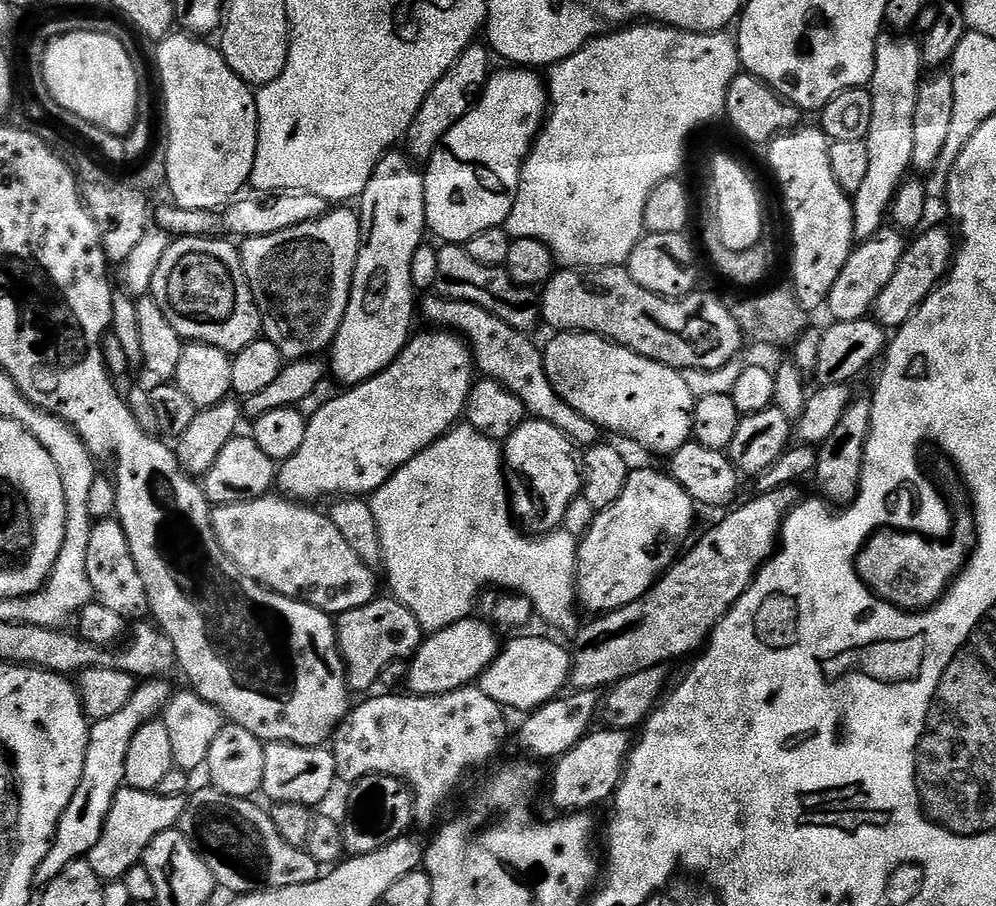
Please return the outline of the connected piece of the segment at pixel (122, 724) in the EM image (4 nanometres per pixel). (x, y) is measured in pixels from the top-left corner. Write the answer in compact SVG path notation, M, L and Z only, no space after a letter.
M153 678L137 683L136 689L130 694L130 702L118 710L118 714L110 714L110 718L97 720L88 729L88 745L86 746L86 762L82 770L82 782L78 782L78 790L74 790L74 798L70 798L70 806L62 814L62 818L56 827L56 837L52 840L50 850L46 858L36 871L36 884L43 886L54 882L70 862L82 860L87 857L90 850L94 850L98 838L102 838L102 830L106 826L106 818L110 814L110 806L114 806L114 798L120 788L125 787L124 775L126 774L126 754L130 751L130 738L138 734L138 730L147 722L147 720L157 719L163 713L164 708L168 705L168 700L174 695L174 688L168 685L169 681L164 678Z

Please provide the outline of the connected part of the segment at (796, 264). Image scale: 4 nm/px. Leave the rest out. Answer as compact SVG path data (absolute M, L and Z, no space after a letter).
M797 127L776 137L767 145L768 164L780 183L780 192L784 195L784 208L788 211L788 224L792 227L792 281L790 287L796 293L805 312L815 314L823 309L830 298L830 290L838 274L842 274L842 266L850 258L854 247L854 214L850 210L849 193L838 186L834 179L834 170L830 170L830 154L828 153L829 139L819 127Z

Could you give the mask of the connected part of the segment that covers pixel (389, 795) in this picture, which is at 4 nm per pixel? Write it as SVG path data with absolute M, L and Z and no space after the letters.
M369 774L355 781L349 788L352 788L348 792L352 809L345 814L340 824L345 853L354 856L370 854L409 831L408 827L414 821L414 801L404 781L393 776Z

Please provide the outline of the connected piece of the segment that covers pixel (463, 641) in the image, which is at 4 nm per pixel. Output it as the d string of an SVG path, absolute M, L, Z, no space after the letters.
M484 618L459 620L431 633L421 643L420 649L410 657L407 691L413 696L437 696L475 685L501 650L502 640L496 635L497 629Z

